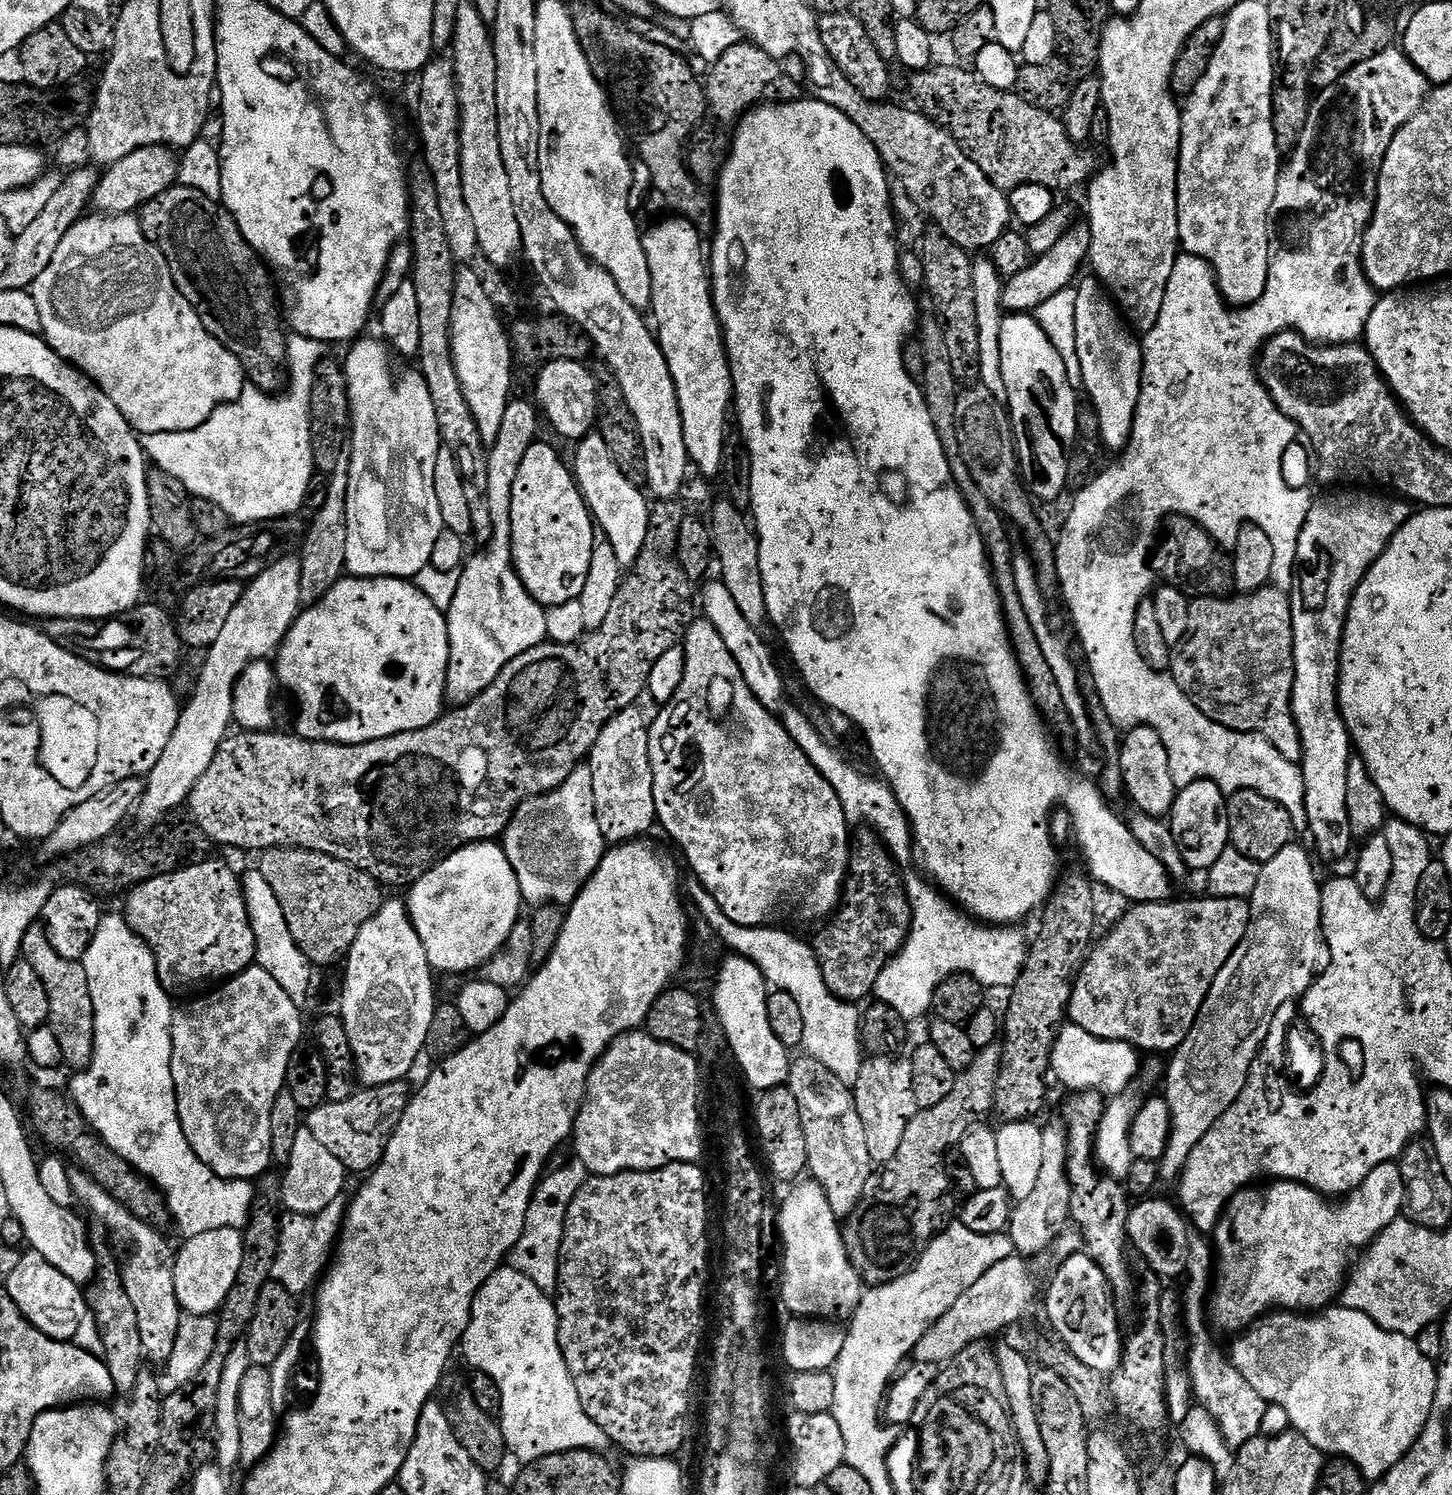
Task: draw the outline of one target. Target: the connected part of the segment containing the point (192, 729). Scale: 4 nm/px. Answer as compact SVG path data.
M289 554L273 559L262 574L244 584L242 598L226 621L226 627L206 650L204 669L196 684L196 693L189 704L183 705L178 726L162 750L162 758L147 773L144 794L140 797L138 816L144 826L155 826L165 819L167 812L187 805L198 778L210 770L214 754L233 727L232 707L238 678L256 660L268 660L279 649L280 643L292 629L292 624L302 611L301 557Z

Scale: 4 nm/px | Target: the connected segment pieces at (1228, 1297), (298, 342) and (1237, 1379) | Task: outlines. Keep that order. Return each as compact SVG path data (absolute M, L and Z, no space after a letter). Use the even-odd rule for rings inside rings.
M1396 1162L1383 1164L1374 1170L1370 1170L1368 1177L1366 1177L1353 1192L1347 1193L1339 1202L1333 1202L1323 1191L1310 1188L1306 1184L1297 1184L1294 1180L1273 1179L1271 1182L1265 1184L1268 1184L1265 1188L1256 1188L1260 1186L1241 1188L1240 1191L1233 1196L1228 1207L1225 1208L1224 1215L1221 1216L1219 1224L1217 1224L1214 1229L1214 1235L1216 1235L1216 1242L1214 1240L1214 1252L1218 1257L1218 1275L1214 1280L1216 1312L1230 1327L1240 1328L1236 1330L1247 1329L1249 1326L1257 1323L1261 1318L1269 1315L1273 1310L1323 1310L1329 1307L1329 1305L1335 1301L1332 1299L1334 1299L1335 1296L1337 1299L1337 1297L1341 1295L1342 1289L1350 1275L1350 1269L1353 1267L1358 1253L1361 1250L1367 1249L1372 1241L1378 1239L1382 1234L1382 1230L1389 1228L1395 1220L1401 1219L1408 1198L1408 1191L1406 1190L1404 1179L1402 1178L1402 1170L1400 1169L1399 1163Z
M295 334L288 336L286 387L279 394L269 394L255 386L245 387L237 400L223 404L202 426L185 432L163 432L143 437L145 457L178 482L184 491L201 500L209 500L226 510L229 521L237 525L258 524L297 515L312 484L312 391L316 371L325 359L325 341Z
M1193 1230L1192 1233L1190 1234L1190 1258L1187 1259L1187 1262L1185 1264L1185 1274L1183 1275L1182 1281L1184 1280L1184 1316L1182 1312L1182 1320L1184 1323L1184 1320L1186 1322L1186 1328L1188 1330L1188 1334L1190 1336L1190 1352L1188 1354L1188 1374L1190 1376L1190 1382L1192 1384L1192 1388L1194 1390L1195 1396L1198 1398L1197 1403L1205 1408L1205 1411L1212 1416L1212 1418L1217 1421L1221 1431L1222 1431L1222 1436L1223 1436L1223 1441L1225 1441L1227 1444L1231 1446L1232 1449L1238 1450L1242 1445L1245 1444L1245 1442L1250 1441L1254 1439L1254 1437L1261 1435L1262 1432L1262 1426L1263 1422L1265 1420L1265 1414L1268 1410L1268 1405L1269 1401L1266 1401L1262 1398L1260 1394L1255 1390L1254 1386L1250 1384L1250 1382L1247 1382L1246 1378L1242 1377L1241 1372L1233 1366L1231 1359L1218 1348L1211 1332L1210 1328L1206 1322L1206 1298L1210 1296L1210 1291L1212 1288L1212 1277L1214 1274L1214 1252L1213 1249L1211 1248L1211 1245L1208 1244L1204 1240L1206 1239L1201 1233Z

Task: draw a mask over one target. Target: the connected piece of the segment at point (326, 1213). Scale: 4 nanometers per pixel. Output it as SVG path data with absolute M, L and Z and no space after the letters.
M343 1195L334 1198L334 1202L330 1202L330 1206L316 1216L289 1215L280 1230L280 1245L271 1279L286 1286L286 1290L290 1290L290 1294L297 1298L303 1297L303 1292L310 1291L315 1284L317 1287L318 1281L325 1275L326 1265L333 1255L345 1219L346 1200Z

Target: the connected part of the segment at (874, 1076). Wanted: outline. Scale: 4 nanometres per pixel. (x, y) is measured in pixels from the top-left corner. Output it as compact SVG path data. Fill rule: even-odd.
M877 1055L868 1059L861 1063L860 1076L854 1085L856 1109L866 1126L866 1138L873 1161L884 1166L898 1154L902 1138L917 1114L916 1087L911 1063L905 1059Z

